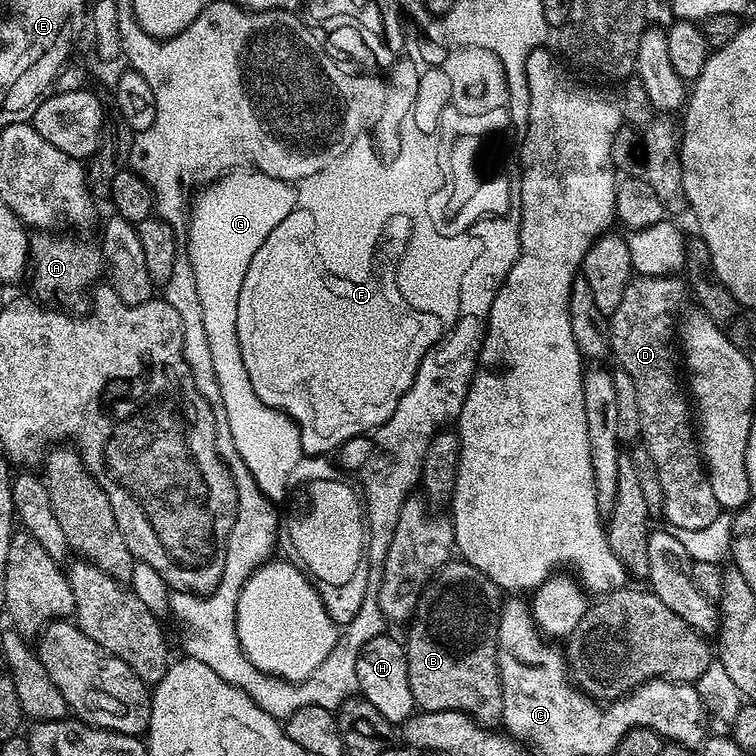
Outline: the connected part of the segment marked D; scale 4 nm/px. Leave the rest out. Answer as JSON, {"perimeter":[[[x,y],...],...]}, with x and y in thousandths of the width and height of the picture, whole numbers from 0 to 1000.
{"perimeter":[[[893,364],[886,365],[841,365],[831,372],[828,384],[823,389],[823,399],[817,399],[817,410],[807,421],[804,448],[807,466],[815,471],[815,481],[833,500],[839,500],[839,516],[844,520],[844,553],[849,553],[847,582],[854,595],[860,598],[869,618],[870,632],[876,640],[876,659],[878,660],[877,687],[884,687],[888,697],[902,697],[906,701],[934,700],[944,685],[955,676],[950,659],[944,659],[944,648],[939,648],[937,627],[926,606],[922,578],[918,575],[918,550],[913,544],[911,530],[907,528],[902,503],[894,499],[897,471],[889,467],[892,460],[892,429],[889,417],[899,407],[905,392],[907,397],[907,376],[903,369]]]}

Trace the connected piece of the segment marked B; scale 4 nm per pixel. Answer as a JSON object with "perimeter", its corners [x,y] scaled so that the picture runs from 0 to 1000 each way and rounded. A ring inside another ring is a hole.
{"perimeter":[[[612,738],[594,739],[591,746],[577,755],[577,761],[566,769],[560,786],[556,787],[550,812],[538,827],[540,847],[533,848],[542,918],[552,938],[562,942],[606,939],[626,947],[642,960],[656,960],[665,954],[667,919],[656,869],[663,803],[663,779],[656,776],[647,762],[622,749]]]}

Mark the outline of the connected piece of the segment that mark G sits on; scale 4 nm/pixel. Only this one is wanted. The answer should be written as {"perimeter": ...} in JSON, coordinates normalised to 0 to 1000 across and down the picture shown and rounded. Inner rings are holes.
{"perimeter":[[[308,225],[292,233],[290,238],[276,242],[266,254],[270,255],[261,265],[258,261],[251,275],[246,308],[246,316],[249,316],[246,332],[251,341],[251,352],[257,352],[257,374],[262,378],[262,399],[267,399],[267,427],[272,431],[272,452],[278,452],[278,474],[283,474],[283,500],[288,500],[288,516],[294,516],[294,537],[299,537],[299,560],[304,563],[304,579],[310,579],[310,595],[315,595],[315,606],[320,606],[320,611],[325,614],[325,622],[331,622],[331,627],[349,660],[369,664],[376,656],[376,644],[380,643],[386,623],[396,616],[397,608],[399,610],[397,571],[388,556],[381,554],[366,540],[352,537],[347,532],[344,520],[336,516],[336,511],[331,511],[331,495],[325,491],[325,479],[320,479],[320,458],[315,458],[315,389],[320,389],[320,373],[325,373],[325,357],[331,357],[331,347],[336,347],[336,336],[341,336],[341,325],[347,325],[347,320],[352,320],[357,304],[362,304],[362,299],[368,299],[368,294],[373,294],[373,288],[378,288],[378,283],[384,283],[392,276],[392,253],[388,245],[380,243],[365,233],[356,233],[353,228]]]}

